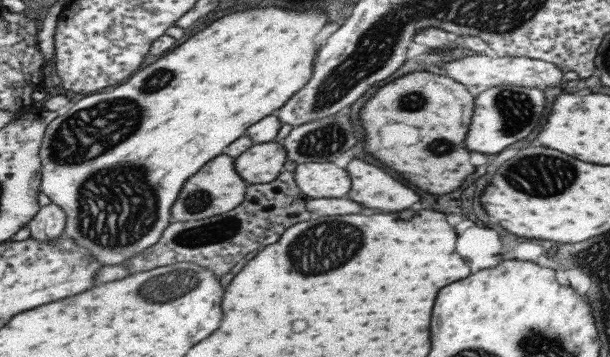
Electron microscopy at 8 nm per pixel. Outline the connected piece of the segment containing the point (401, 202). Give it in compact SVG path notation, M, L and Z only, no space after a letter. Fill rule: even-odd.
M350 159L346 164L346 173L352 181L348 199L380 211L402 211L418 201L408 187L392 179L386 171L376 165L364 163L360 159Z

